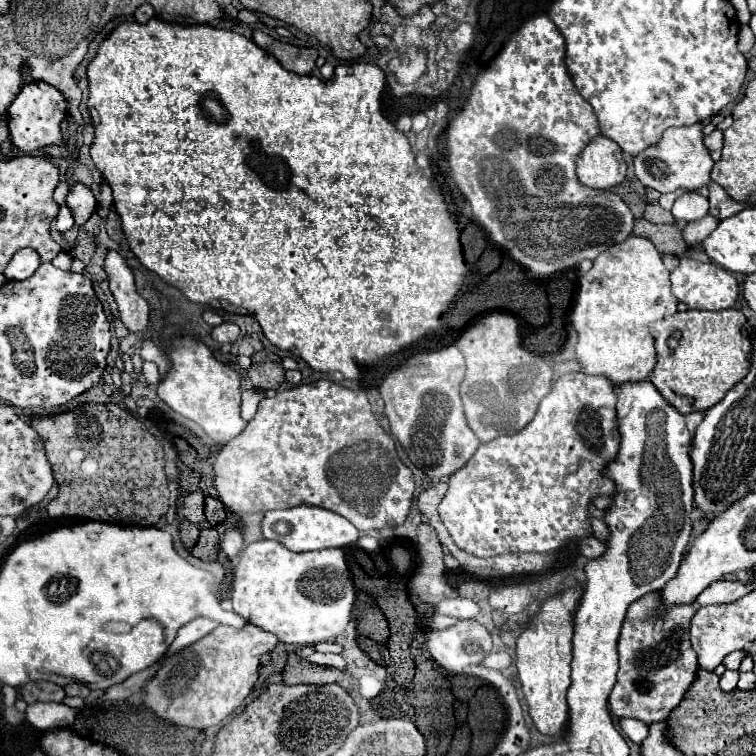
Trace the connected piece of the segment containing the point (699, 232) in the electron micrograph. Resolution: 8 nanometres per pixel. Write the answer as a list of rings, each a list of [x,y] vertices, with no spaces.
[[[704,215],[702,219],[698,219],[698,221],[692,221],[692,223],[688,223],[686,227],[684,227],[684,241],[688,243],[688,245],[692,245],[692,243],[698,243],[698,241],[704,241],[716,227],[718,227],[718,223],[720,223],[720,219],[716,219],[714,215]]]

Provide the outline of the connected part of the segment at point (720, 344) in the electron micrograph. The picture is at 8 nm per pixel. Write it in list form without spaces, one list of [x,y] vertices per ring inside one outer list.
[[[688,309],[652,323],[650,331],[656,341],[656,367],[650,381],[658,393],[682,415],[710,409],[748,373],[750,363],[746,355],[752,349],[752,325],[736,309]]]

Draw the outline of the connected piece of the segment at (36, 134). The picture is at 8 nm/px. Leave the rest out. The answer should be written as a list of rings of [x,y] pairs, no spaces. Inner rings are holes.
[[[32,81],[22,87],[18,97],[8,109],[8,131],[10,141],[22,151],[34,151],[46,145],[60,145],[60,123],[66,117],[66,99],[64,95],[44,81]]]

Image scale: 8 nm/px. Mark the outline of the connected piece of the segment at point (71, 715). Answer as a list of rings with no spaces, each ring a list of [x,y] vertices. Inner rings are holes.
[[[34,703],[26,709],[28,723],[40,731],[70,727],[76,715],[78,711],[66,707],[64,703]]]

